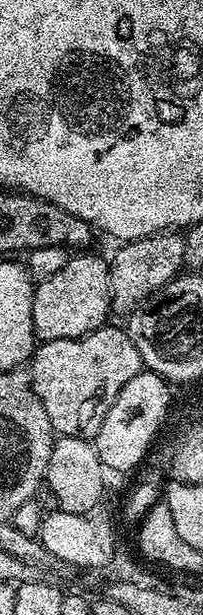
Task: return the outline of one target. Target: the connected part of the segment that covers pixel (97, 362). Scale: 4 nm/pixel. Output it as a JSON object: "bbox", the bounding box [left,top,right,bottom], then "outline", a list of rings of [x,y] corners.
{"bbox":[27,324,142,440],"outline":[[[112,324],[100,326],[82,338],[41,342],[27,363],[33,391],[47,411],[54,431],[66,438],[90,440],[96,439],[103,416],[115,404],[123,384],[142,369],[141,357],[128,333]]]}

